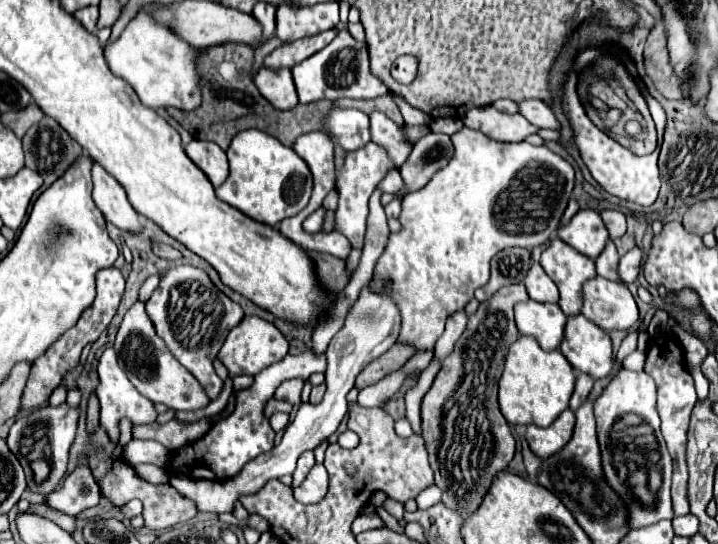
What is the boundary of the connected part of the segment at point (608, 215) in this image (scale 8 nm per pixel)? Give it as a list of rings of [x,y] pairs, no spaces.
[[[603,210],[601,218],[611,234],[611,238],[621,238],[627,232],[627,220],[625,214],[619,210]]]

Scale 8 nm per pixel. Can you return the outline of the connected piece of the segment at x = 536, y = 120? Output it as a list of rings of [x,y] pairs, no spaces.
[[[525,98],[525,100],[517,102],[517,106],[519,106],[519,114],[525,116],[533,126],[537,126],[537,128],[551,128],[551,130],[559,128],[557,118],[553,116],[551,108],[543,100]]]

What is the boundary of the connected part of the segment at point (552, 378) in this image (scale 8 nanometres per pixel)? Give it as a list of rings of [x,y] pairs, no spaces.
[[[521,336],[511,344],[505,358],[505,370],[499,380],[499,408],[509,424],[535,424],[547,428],[553,420],[569,408],[569,398],[575,390],[577,374],[567,358],[555,350],[545,352],[533,336]]]

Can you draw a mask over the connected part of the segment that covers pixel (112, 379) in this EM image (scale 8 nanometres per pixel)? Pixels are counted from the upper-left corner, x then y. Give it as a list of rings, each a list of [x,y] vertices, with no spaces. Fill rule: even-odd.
[[[107,348],[101,354],[101,358],[99,358],[99,380],[101,382],[97,386],[97,396],[99,396],[99,402],[101,402],[101,426],[105,428],[109,442],[113,442],[113,444],[119,442],[119,436],[121,436],[119,422],[123,418],[129,418],[133,426],[137,426],[137,424],[149,424],[149,422],[157,420],[157,412],[153,408],[153,402],[149,402],[145,396],[141,396],[133,388],[133,384],[125,376],[125,372],[119,368],[117,356],[115,356],[113,348]]]

